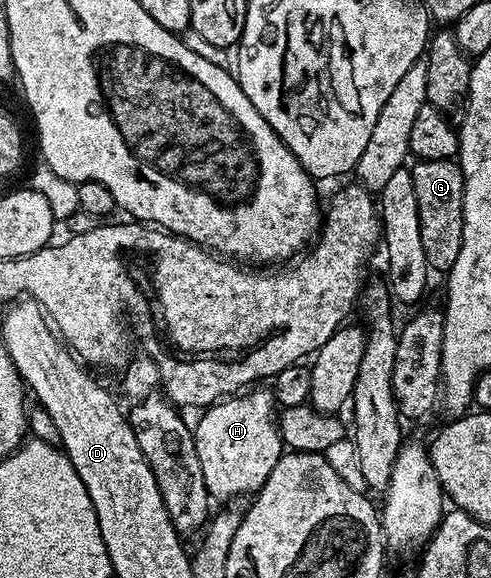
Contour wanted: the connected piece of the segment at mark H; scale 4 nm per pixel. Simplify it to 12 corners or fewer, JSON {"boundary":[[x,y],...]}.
{"boundary":[[274,394],[192,426],[210,498],[256,494],[283,456]]}

